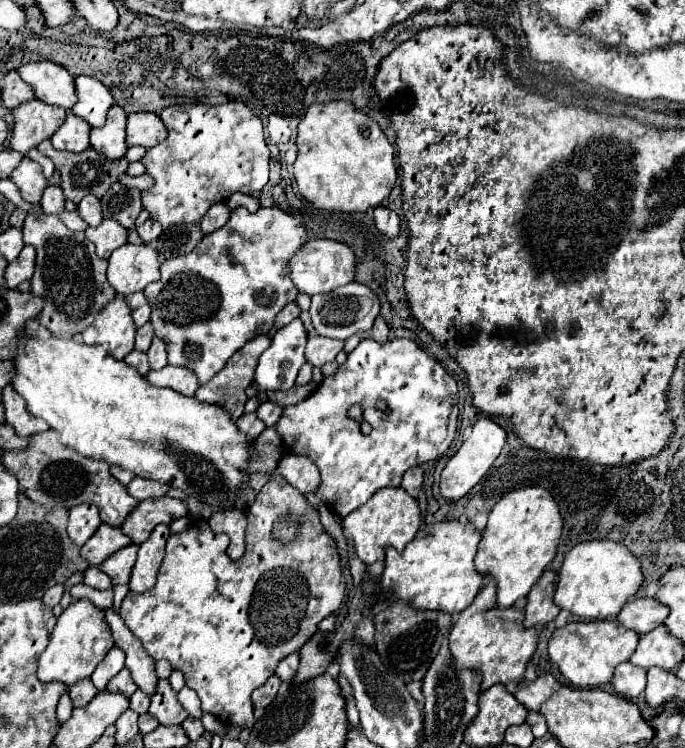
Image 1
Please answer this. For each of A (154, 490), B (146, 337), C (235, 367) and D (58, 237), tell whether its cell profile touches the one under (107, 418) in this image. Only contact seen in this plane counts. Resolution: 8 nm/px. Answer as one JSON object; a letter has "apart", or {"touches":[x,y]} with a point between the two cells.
{"A":{"touches":[154,479]},"B":"apart","C":{"touches":[217,405]},"D":{"touches":[64,336]}}

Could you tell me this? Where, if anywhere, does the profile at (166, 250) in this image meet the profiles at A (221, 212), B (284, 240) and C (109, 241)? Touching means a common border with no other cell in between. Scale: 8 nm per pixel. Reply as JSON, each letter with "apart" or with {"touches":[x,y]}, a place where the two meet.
{"A":{"touches":[201,229]},"B":{"touches":[186,253]},"C":"apart"}

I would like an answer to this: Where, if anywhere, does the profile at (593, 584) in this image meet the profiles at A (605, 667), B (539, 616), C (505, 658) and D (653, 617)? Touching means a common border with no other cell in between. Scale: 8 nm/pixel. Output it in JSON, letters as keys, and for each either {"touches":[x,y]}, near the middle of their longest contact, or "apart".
{"A":{"touches":[597,619]},"B":{"touches":[554,593]},"C":"apart","D":{"touches":[624,605]}}

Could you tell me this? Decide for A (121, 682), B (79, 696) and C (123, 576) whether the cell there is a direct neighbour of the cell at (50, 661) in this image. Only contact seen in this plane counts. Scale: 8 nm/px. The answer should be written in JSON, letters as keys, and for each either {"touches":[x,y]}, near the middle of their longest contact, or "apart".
{"A":{"touches":[112,677]},"B":{"touches":[84,679]},"C":"apart"}

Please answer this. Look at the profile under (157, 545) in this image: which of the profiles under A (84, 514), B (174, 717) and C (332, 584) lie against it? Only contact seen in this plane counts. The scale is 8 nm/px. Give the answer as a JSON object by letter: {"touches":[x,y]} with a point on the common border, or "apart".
{"A":"apart","B":"apart","C":{"touches":[157,570]}}

